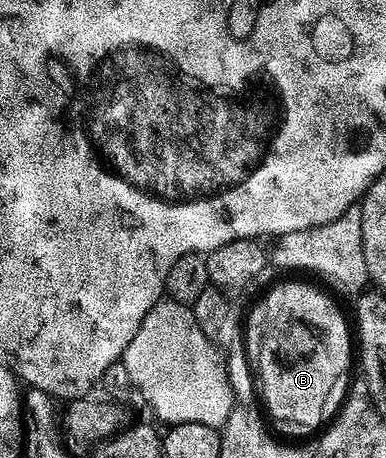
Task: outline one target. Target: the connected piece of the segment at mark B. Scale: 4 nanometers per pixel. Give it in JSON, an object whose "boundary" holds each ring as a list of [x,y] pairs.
{"boundary":[[[282,282],[267,292],[264,302],[274,314],[256,371],[257,377],[262,377],[262,398],[266,401],[266,410],[278,422],[317,431],[323,425],[322,417],[326,414],[326,405],[334,389],[344,385],[350,374],[351,323],[350,326],[346,323],[341,308],[320,287],[309,286],[306,282]]]}

